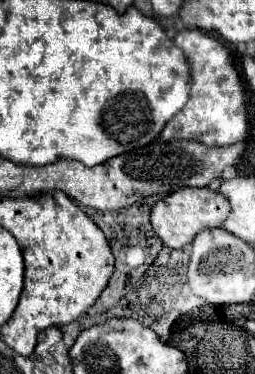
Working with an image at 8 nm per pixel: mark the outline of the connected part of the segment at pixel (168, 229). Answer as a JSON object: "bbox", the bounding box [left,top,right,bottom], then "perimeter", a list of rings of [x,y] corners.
{"bbox":[150,188,230,248],"perimeter":[[[182,188],[166,198],[160,198],[150,212],[150,224],[154,232],[160,236],[164,246],[168,248],[184,248],[194,240],[194,236],[204,228],[222,226],[230,212],[230,204],[226,198],[222,198],[218,192],[212,192],[208,188]]]}

